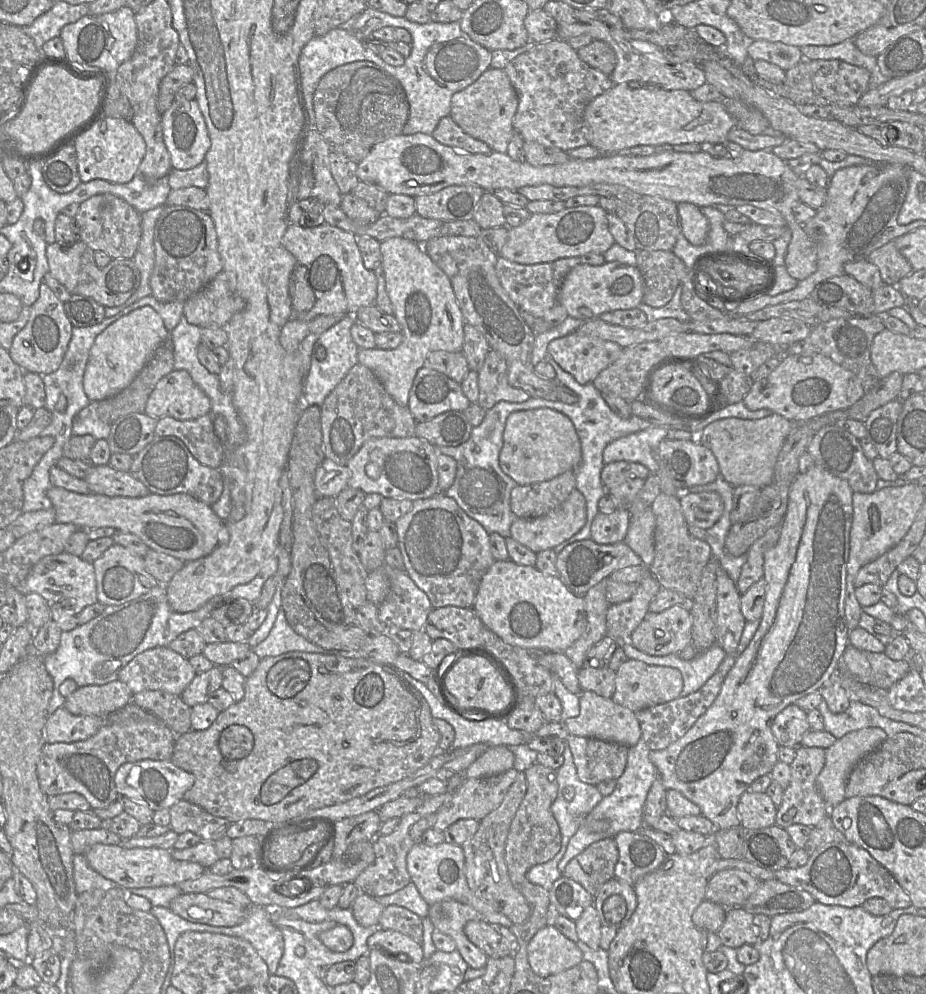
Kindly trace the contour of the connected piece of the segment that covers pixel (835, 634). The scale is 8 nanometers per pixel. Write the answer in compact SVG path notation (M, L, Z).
M818 464L806 473L799 473L794 478L789 487L787 510L780 524L780 538L777 544L764 555L763 580L766 582L766 596L760 624L754 637L748 647L736 656L735 664L726 675L720 693L713 704L697 719L690 730L664 750L650 752L650 759L656 767L658 776L662 779L664 786L667 789L679 791L690 801L697 804L701 808L701 815L709 819L717 831L740 826L737 806L741 795L749 790L750 785L757 778L763 775L770 775L775 764L779 761L778 751L780 745L771 730L774 718L787 706L795 704L799 699L812 692L819 691L823 686L832 682L834 675L837 673L839 659L849 644L850 630L845 620L845 597L849 538L853 521L852 495L853 491L846 480L834 476Z

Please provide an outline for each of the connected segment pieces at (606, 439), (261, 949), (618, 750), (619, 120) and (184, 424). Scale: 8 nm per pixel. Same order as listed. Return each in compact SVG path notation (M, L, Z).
M549 354L543 361L548 362L554 368L556 372L555 380L573 390L579 398L577 403L567 404L561 401L530 397L523 404L524 410L551 408L563 413L572 421L580 440L581 461L572 471L576 478L575 488L583 494L586 501L586 523L579 532L553 548L558 554L564 547L577 540L588 540L591 538L591 524L596 514L599 513L598 502L600 498L607 493L606 487L601 481L601 471L605 465L603 461L603 451L606 446L618 438L645 430L651 427L652 424L648 420L635 415L628 418L621 417L608 406L601 392L593 383L581 384L577 382L577 380L571 374L563 370Z
M251 906L238 926L237 937L247 940L266 962L270 975L275 975L284 953L281 930L274 924L272 915L278 909Z
M570 735L567 739L579 779L588 784L597 785L608 779L617 780L624 772L629 747L620 743L596 738Z
M628 83L614 84L595 97L585 108L584 120L591 131L590 145L603 155L639 145L711 143L725 147L728 133L735 126L721 101L699 102L687 90L631 88Z
M209 413L192 420L162 417L157 420L155 434L177 437L201 464L220 469L224 457L224 445L215 434L213 416Z

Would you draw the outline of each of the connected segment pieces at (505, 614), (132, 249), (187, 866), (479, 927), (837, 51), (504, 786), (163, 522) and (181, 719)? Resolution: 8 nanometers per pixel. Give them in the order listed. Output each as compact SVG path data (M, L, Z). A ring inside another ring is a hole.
M510 559L493 562L481 579L472 608L484 626L503 641L525 649L565 653L587 624L583 596L573 593L561 578Z
M98 194L80 203L74 218L81 241L94 251L103 251L112 259L133 259L139 245L142 226L141 214L125 200L113 194Z
M95 844L84 853L84 856L92 869L127 891L178 885L183 881L199 877L206 870L199 863L175 859L171 850L164 848L126 848L122 845Z
M470 920L464 925L466 937L488 957L500 958L511 954L506 939L485 920Z
M854 38L831 46L808 45L799 48L804 59L841 60L865 68L871 74L877 74L879 71L876 57L863 54L856 47Z
M512 768L495 776L466 778L454 792L453 796L437 810L433 828L443 832L450 825L461 819L482 820L501 804L518 773L519 771Z
M51 486L47 497L55 510L55 522L71 523L80 530L112 527L138 536L150 549L189 562L209 555L226 534L225 522L203 503L186 493L144 497L108 497L101 494L80 494Z
M145 690L133 694L132 702L155 715L176 735L191 730L191 707L179 695L161 690Z

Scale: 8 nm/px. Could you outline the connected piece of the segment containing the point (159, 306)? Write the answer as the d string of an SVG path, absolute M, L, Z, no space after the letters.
M146 296L135 303L125 307L118 314L105 318L101 323L89 326L82 327L83 329L94 329L98 326L106 324L111 324L111 322L115 322L123 315L130 313L131 311L140 308L142 306L150 306L152 307L162 318L166 329L170 332L172 331L179 323L180 319L183 316L183 305L184 302L174 301L174 302L160 302L154 296Z

